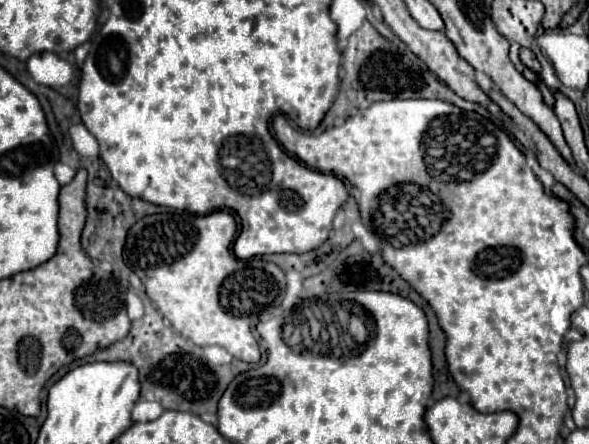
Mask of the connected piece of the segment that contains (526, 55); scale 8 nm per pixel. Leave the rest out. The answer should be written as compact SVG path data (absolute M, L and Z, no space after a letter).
M521 48L519 51L519 58L522 64L525 64L526 68L529 68L537 73L539 72L539 69L541 69L540 63L531 50L527 50L527 48Z

